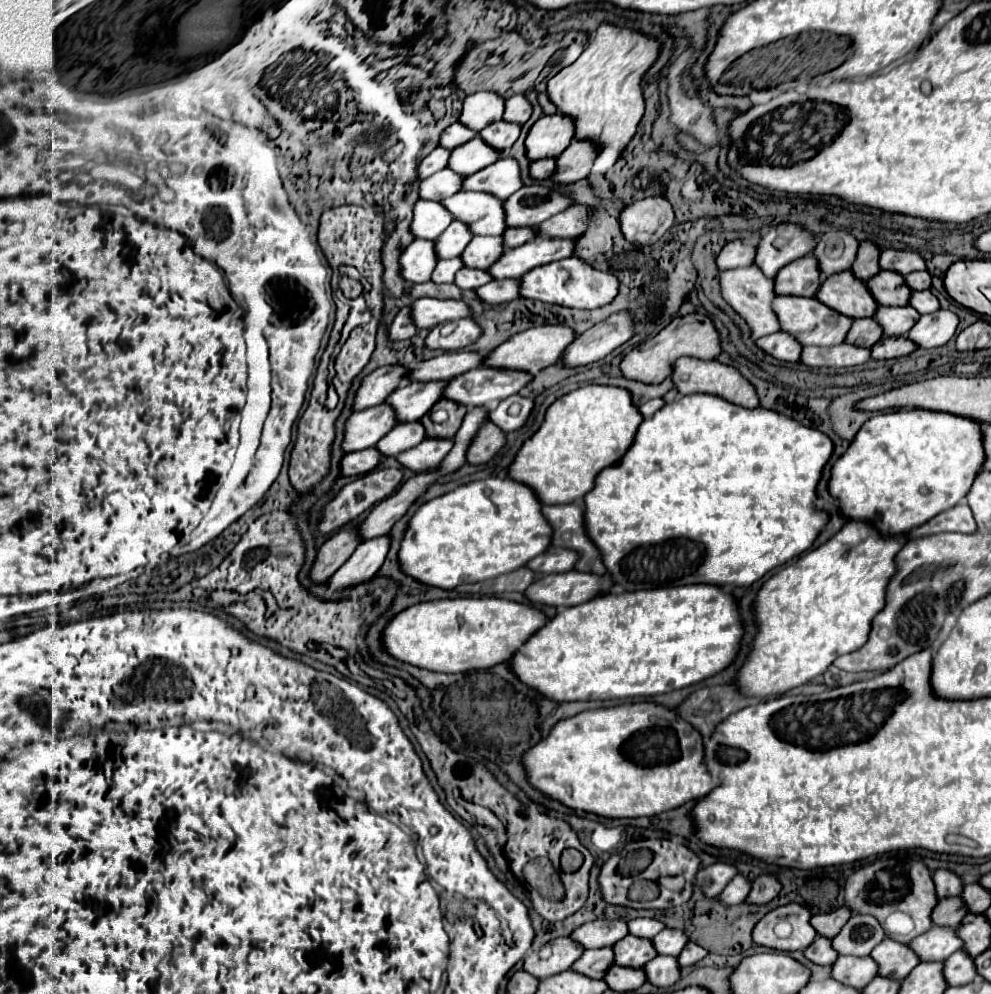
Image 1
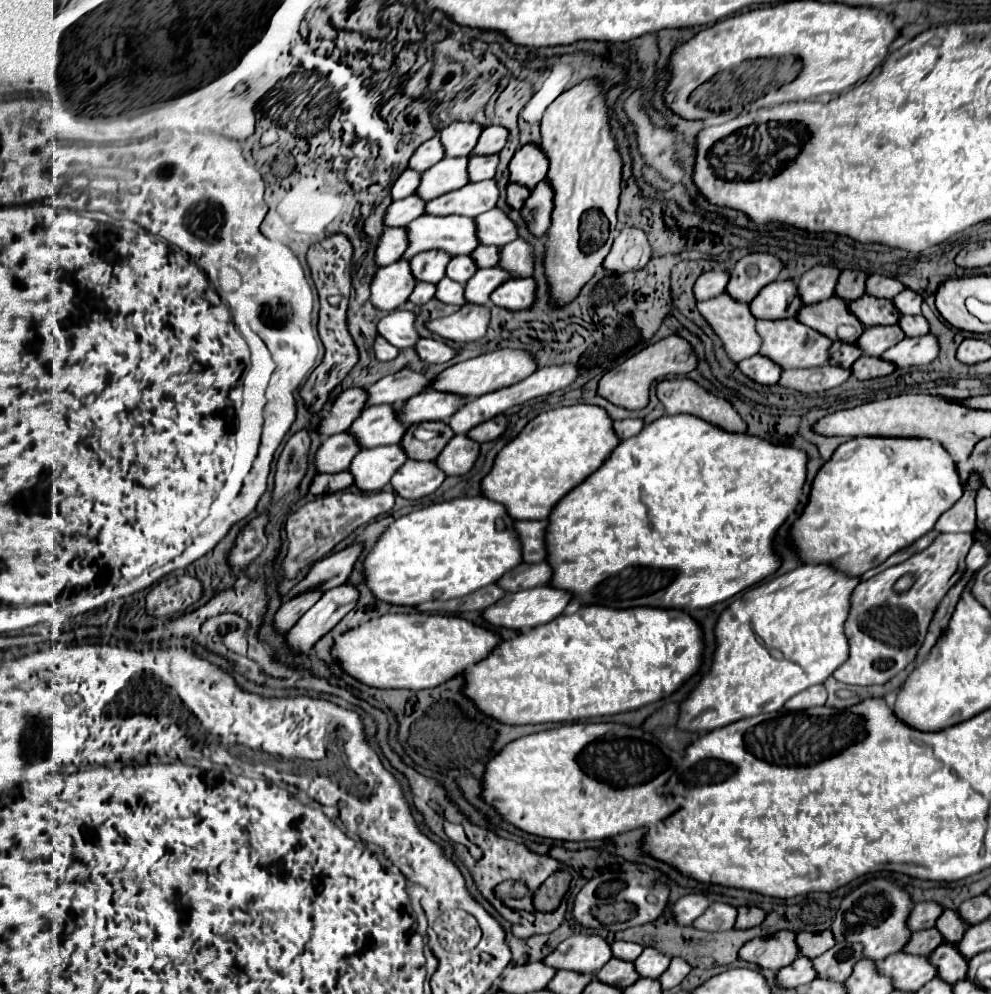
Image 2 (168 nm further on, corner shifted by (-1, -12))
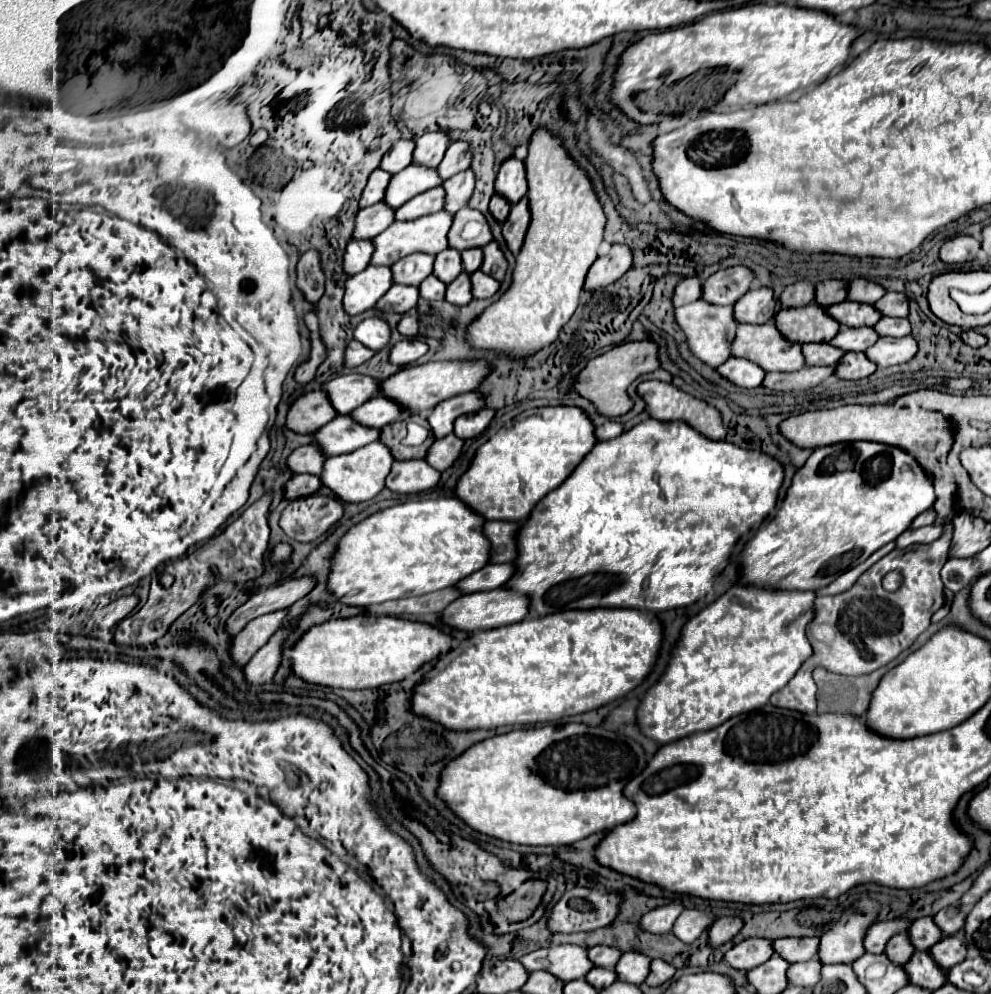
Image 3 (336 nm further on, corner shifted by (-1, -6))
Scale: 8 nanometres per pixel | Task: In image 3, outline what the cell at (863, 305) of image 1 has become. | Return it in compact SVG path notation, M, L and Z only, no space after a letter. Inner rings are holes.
M815 302L803 308L781 308L775 314L775 326L791 342L799 344L829 342L839 332L839 324Z

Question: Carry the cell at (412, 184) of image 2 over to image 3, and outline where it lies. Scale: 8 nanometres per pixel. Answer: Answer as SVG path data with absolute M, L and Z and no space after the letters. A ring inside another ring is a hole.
M373 170L373 174L369 176L367 180L367 186L365 186L365 192L361 194L361 200L359 200L359 206L369 206L369 204L375 204L375 202L381 202L383 196L385 196L385 188L389 184L389 174L383 172L383 170Z

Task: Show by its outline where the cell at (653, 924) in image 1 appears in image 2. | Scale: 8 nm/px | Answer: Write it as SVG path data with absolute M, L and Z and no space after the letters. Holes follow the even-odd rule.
M619 940L619 942L613 942L613 944L611 944L611 950L613 950L613 956L615 956L615 958L633 962L633 960L637 960L637 956L645 950L645 946L637 944L637 942L625 942L625 940Z

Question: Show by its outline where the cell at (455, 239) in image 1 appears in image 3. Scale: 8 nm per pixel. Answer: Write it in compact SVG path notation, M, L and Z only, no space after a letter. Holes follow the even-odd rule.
M411 254L409 258L401 258L391 266L393 284L407 284L407 286L419 286L431 272L433 272L435 256L431 254Z

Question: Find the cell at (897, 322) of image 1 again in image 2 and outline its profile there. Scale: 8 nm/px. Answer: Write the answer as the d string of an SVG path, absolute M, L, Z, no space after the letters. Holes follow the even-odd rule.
M899 324L871 326L871 328L863 330L857 344L859 344L859 348L863 348L863 352L867 356L881 356L887 348L895 346L903 338L905 336L903 336L903 330L899 328Z

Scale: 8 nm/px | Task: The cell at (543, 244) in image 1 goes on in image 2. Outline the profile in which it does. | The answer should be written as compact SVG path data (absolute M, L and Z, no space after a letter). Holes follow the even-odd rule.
M491 266L491 268L481 268L465 286L465 298L471 304L489 304L489 296L499 284L505 284L507 280L515 278L511 272Z

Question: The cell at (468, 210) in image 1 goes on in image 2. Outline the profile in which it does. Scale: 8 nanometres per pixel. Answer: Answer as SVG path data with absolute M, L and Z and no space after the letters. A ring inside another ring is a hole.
M419 216L409 226L409 248L401 258L413 258L417 252L439 248L457 254L471 254L479 244L475 220L469 216Z

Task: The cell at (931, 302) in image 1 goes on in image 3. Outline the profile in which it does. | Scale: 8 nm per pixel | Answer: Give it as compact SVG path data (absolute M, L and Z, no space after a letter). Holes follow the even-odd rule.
M883 316L875 326L879 336L893 336L893 338L901 338L907 336L911 332L911 324L907 318L887 318Z

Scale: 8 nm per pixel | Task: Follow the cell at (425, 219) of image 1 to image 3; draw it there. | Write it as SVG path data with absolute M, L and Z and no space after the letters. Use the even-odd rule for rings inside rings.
M359 240L359 242L349 242L343 254L343 270L347 270L347 276L353 276L369 266L373 254L373 244L371 240Z

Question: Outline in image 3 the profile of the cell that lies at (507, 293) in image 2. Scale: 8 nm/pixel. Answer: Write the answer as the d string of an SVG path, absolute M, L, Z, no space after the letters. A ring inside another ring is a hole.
M475 270L471 274L471 294L473 298L491 298L499 290L499 282L491 276L483 274L481 270Z

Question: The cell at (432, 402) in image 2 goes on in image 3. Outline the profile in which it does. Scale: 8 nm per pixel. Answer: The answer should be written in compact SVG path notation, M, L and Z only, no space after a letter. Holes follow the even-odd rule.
M377 396L367 400L363 406L355 408L349 416L355 418L355 422L359 422L361 426L381 430L385 424L391 424L401 418L401 406L389 398Z

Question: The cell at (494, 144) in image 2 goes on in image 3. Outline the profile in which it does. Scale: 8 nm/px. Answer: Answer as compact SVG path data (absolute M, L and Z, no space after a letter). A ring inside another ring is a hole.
M453 142L453 146L447 146L447 156L443 156L443 162L439 168L439 178L451 178L453 174L459 174L467 170L471 164L471 152L467 142Z

